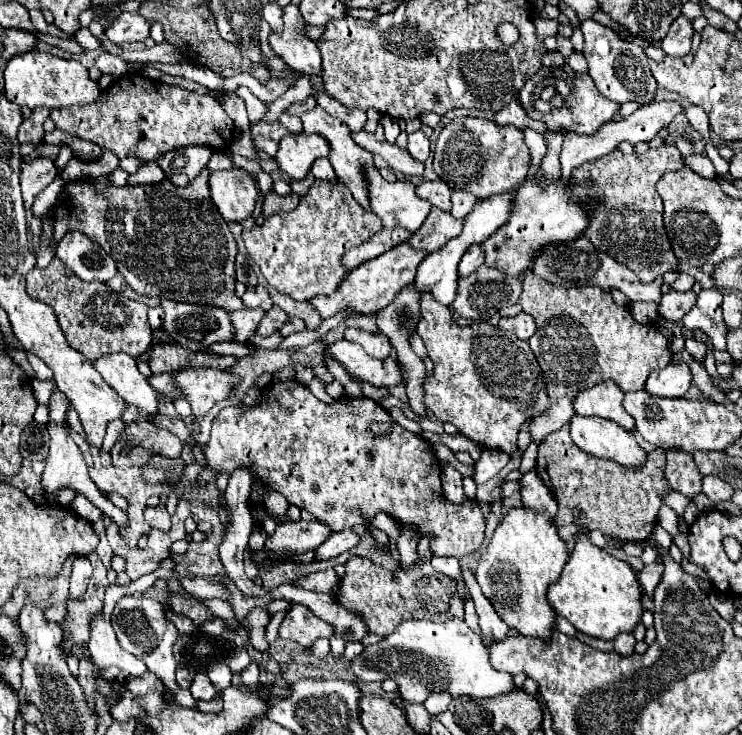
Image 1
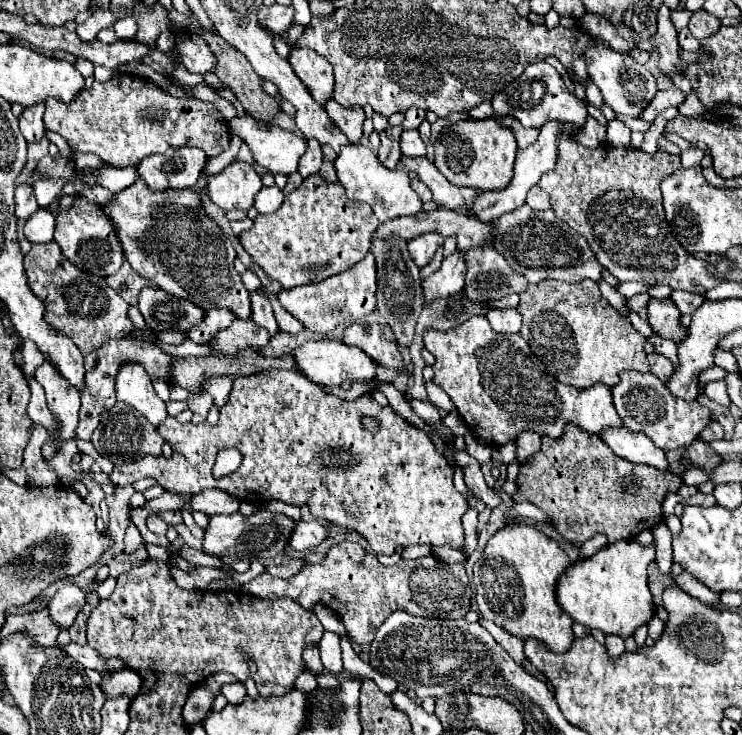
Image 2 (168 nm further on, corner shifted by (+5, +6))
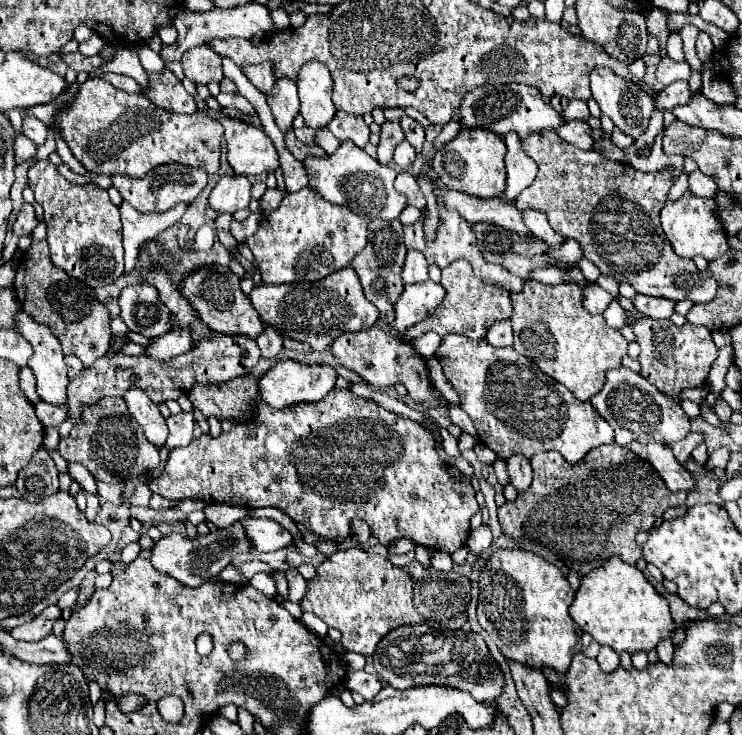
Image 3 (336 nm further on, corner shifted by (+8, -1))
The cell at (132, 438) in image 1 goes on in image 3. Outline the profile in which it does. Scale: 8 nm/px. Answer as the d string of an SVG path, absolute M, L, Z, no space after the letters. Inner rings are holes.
M103 398L97 406L83 410L83 426L71 430L67 440L59 442L59 454L67 462L83 464L95 480L129 482L147 470L159 466L159 448L143 436L143 428L127 412L123 398Z

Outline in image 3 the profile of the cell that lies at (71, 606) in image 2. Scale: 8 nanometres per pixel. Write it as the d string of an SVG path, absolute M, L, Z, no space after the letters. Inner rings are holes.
M57 604L47 606L39 616L35 616L33 620L29 620L23 626L13 628L13 638L17 640L25 640L25 642L37 642L43 640L45 636L49 636L53 632L53 624L61 618L63 610Z

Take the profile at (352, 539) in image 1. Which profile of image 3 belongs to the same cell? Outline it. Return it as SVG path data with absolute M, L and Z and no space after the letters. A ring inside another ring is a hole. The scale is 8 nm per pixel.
M249 516L241 520L241 524L245 526L247 538L259 552L275 552L291 544L291 532L271 518L251 518Z

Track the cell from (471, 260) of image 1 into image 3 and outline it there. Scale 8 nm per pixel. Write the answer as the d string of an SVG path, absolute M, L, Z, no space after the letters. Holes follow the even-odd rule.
M427 280L421 284L405 286L403 294L395 304L395 330L405 342L411 342L407 328L425 320L443 302L443 286L439 282Z

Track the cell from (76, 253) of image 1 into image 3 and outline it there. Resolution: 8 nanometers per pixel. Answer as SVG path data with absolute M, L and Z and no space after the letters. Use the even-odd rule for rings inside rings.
M35 160L35 162L31 164L31 168L29 168L29 188L35 192L35 200L37 200L37 202L43 206L43 210L45 210L43 218L45 218L45 222L47 222L47 244L49 244L49 252L51 252L51 262L53 262L55 266L59 266L61 270L65 270L69 276L73 276L73 278L85 282L85 284L91 286L91 288L97 288L97 286L105 286L105 284L115 282L115 280L123 274L123 234L121 234L119 208L109 200L107 192L105 192L103 188L95 186L95 184L85 184L85 186L81 186L81 184L73 184L73 182L65 180L65 178L57 172L57 166L51 164L49 160Z

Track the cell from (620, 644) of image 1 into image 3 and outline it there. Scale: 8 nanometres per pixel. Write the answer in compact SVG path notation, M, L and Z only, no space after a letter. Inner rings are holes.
M601 646L597 662L605 672L611 672L611 670L615 670L619 666L619 654L611 652L611 648L607 648L607 646Z

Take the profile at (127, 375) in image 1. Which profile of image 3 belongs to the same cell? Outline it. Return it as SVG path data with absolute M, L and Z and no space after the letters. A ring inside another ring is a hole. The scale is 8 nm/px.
M131 388L123 396L131 416L143 426L145 436L151 444L163 446L167 438L167 424L165 418L161 416L159 408L155 402L149 400L149 396L141 388Z

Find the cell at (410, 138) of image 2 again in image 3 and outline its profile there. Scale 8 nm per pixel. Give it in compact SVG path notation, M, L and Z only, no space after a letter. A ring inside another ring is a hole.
M403 140L403 142L395 148L393 160L397 162L397 166L399 166L401 170L407 170L407 168L411 166L411 162L415 160L415 148L413 148L407 140Z

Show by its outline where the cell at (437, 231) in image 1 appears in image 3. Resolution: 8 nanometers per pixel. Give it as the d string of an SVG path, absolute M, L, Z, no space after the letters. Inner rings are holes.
M409 250L405 264L403 264L403 282L405 284L413 284L413 282L425 282L429 280L429 272L427 272L427 260L419 250Z

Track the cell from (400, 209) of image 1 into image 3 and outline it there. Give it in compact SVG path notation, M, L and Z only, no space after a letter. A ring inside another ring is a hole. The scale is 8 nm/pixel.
M351 140L341 142L335 154L327 158L307 158L305 168L309 174L309 186L319 192L327 202L347 206L357 216L363 216L367 220L379 218L379 220L395 220L405 210L407 200L403 200L403 194L395 192L393 180L397 172L389 166L377 164L375 158L365 154L361 148L351 144Z

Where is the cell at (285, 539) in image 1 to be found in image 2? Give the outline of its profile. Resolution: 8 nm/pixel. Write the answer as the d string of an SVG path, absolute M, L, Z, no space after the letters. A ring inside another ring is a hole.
M240 511L230 515L212 515L210 523L206 527L206 535L202 541L204 553L216 555L216 557L238 557L238 559L268 559L286 549L286 541L290 537L290 529L294 529L294 521L286 515L270 513L270 511L258 511L254 515L242 515Z

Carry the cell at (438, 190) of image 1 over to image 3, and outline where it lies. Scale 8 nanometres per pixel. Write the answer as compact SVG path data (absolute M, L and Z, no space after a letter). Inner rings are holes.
M407 172L397 174L397 178L395 178L395 188L397 188L397 192L401 192L401 194L409 200L411 206L415 206L415 208L419 208L419 210L425 208L425 198L423 198L423 194L419 192L417 180L415 180L411 174L407 174Z

